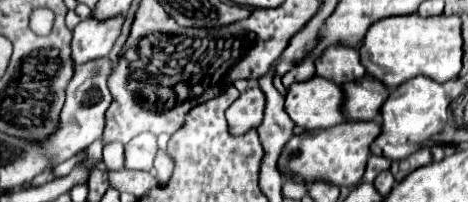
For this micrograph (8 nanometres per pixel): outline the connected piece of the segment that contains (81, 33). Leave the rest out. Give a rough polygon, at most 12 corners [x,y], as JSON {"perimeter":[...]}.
{"perimeter":[[122,17],[76,25],[74,67],[106,57],[120,33]]}

